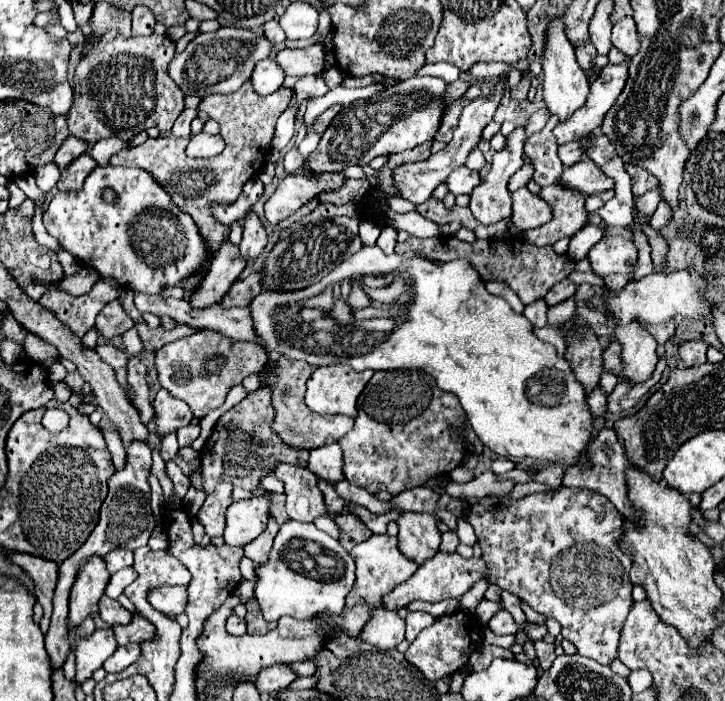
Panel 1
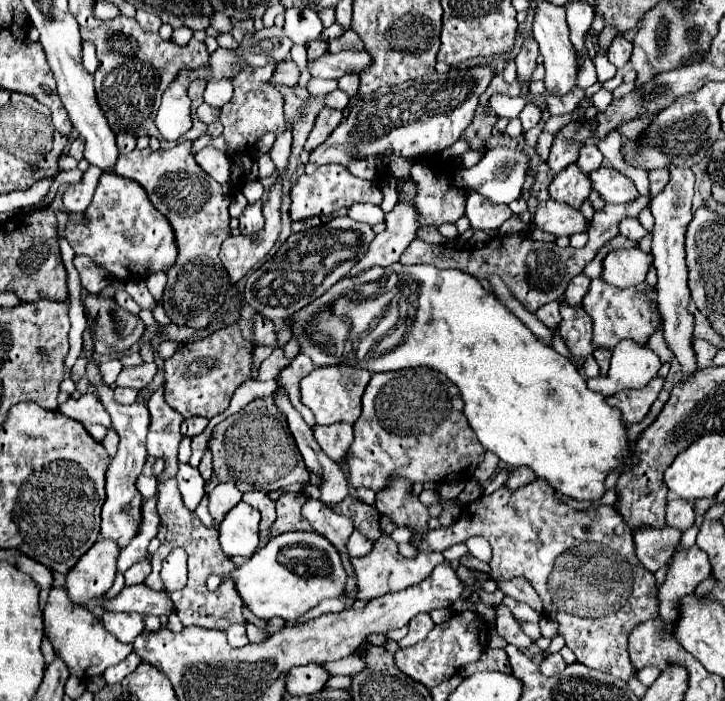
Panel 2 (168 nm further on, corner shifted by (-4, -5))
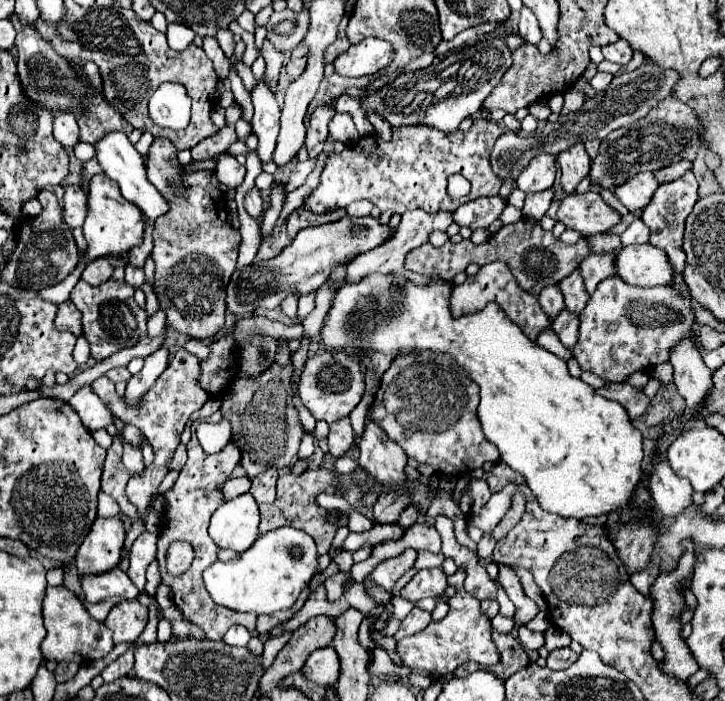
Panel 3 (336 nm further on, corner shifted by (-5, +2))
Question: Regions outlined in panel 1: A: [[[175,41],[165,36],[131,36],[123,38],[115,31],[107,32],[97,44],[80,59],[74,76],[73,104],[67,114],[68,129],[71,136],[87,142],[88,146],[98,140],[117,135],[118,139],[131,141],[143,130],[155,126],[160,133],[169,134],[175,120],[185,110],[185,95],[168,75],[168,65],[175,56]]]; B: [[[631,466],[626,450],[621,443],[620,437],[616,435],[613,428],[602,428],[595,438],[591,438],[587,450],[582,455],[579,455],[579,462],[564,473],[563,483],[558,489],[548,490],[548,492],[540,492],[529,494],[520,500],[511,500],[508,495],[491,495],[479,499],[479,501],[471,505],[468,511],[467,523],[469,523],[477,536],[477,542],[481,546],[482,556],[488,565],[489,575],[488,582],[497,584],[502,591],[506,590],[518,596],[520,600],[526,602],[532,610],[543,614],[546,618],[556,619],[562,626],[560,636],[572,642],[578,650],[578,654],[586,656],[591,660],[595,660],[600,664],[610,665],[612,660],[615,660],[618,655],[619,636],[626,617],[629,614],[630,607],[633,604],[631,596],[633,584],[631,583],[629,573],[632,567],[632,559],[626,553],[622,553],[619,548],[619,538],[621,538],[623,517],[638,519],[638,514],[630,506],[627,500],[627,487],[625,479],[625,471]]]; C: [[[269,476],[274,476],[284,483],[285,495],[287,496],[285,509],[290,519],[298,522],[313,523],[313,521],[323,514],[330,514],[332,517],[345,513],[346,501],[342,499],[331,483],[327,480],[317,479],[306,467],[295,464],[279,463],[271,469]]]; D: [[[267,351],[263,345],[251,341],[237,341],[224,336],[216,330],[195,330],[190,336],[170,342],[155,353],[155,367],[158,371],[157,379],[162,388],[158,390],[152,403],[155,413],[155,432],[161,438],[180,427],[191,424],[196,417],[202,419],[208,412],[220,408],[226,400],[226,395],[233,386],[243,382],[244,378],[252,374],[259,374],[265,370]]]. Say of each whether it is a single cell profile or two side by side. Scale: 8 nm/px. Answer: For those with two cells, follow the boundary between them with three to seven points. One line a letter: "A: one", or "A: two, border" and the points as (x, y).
A: one
B: two, border (562, 485), (586, 487), (593, 491), (598, 491), (623, 516)
C: two, border (319, 479), (317, 486), (323, 495), (327, 513)
D: two, border (162, 388), (171, 395), (181, 399), (194, 417)

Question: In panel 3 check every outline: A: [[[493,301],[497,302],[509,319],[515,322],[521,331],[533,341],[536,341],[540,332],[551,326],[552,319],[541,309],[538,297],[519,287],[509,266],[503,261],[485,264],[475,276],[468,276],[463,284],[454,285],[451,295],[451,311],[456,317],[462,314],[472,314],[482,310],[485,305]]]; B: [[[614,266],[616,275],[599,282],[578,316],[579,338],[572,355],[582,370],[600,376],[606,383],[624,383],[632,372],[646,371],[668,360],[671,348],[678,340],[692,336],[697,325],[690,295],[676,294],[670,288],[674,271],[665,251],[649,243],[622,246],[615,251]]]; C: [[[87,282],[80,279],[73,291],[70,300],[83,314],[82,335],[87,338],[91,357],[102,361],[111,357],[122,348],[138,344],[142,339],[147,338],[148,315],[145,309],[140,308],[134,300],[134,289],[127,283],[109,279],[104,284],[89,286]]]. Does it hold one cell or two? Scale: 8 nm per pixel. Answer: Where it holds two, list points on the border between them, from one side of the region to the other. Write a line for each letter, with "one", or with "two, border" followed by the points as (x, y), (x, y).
A: one
B: two, border (615, 275), (633, 285), (652, 286), (661, 284), (669, 286)
C: one

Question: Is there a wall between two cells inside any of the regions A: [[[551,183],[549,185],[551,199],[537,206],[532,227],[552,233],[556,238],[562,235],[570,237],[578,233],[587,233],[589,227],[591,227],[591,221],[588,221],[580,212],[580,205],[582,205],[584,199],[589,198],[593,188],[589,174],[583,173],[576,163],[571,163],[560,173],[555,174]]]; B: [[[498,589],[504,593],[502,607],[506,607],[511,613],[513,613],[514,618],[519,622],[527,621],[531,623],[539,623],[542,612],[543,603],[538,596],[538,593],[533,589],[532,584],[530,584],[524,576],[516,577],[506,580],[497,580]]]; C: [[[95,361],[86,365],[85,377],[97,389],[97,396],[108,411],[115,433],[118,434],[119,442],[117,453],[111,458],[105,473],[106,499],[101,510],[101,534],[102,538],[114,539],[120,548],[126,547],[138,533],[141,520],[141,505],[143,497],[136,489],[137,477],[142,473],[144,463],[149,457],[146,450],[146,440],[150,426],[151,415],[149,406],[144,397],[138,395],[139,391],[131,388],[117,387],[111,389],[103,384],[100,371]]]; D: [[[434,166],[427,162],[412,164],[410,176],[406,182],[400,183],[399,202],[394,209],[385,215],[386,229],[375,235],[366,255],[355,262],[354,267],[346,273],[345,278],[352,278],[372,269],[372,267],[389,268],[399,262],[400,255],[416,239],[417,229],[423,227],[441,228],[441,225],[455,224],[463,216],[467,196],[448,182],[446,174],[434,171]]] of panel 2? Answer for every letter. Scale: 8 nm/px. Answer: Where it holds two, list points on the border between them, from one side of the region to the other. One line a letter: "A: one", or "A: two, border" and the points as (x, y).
A: two, border (551, 198), (574, 206), (579, 210)
B: two, border (504, 594), (525, 602), (541, 613)
C: two, border (113, 389), (112, 397), (122, 404), (128, 404), (138, 397)
D: two, border (408, 179), (414, 183), (413, 207), (418, 216), (417, 228)

